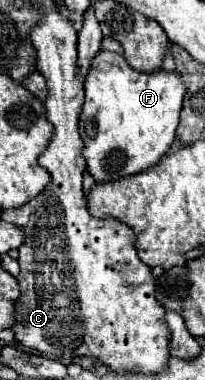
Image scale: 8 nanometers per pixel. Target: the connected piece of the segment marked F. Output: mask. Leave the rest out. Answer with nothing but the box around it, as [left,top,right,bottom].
[79,50,185,182]

